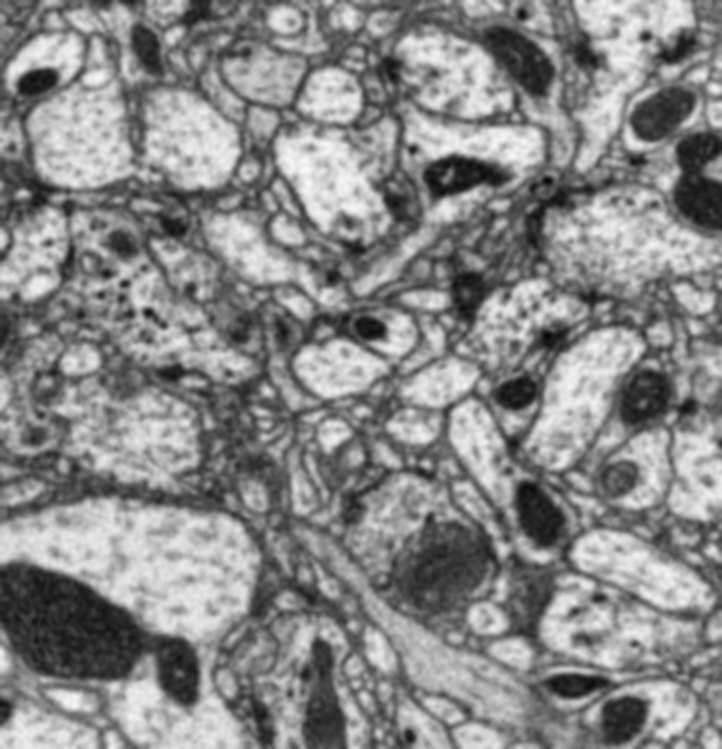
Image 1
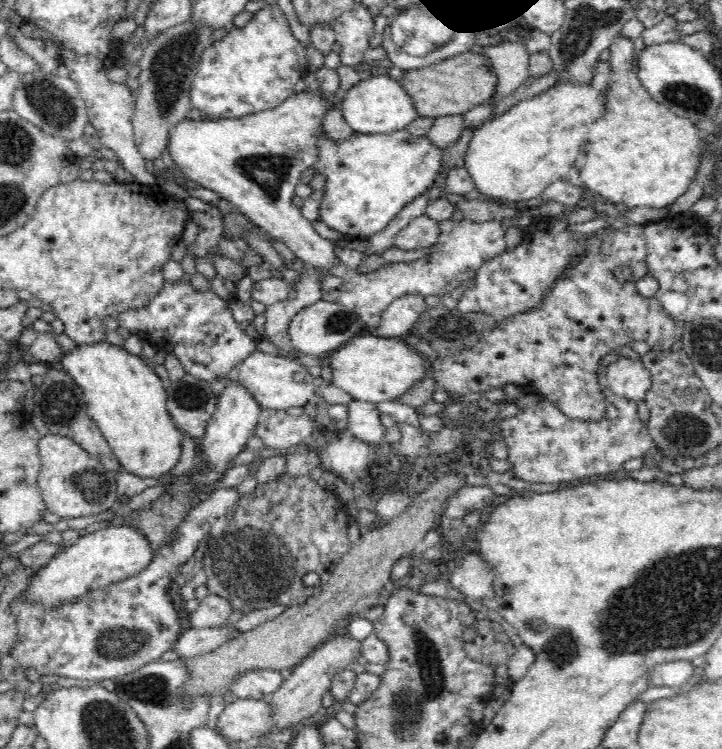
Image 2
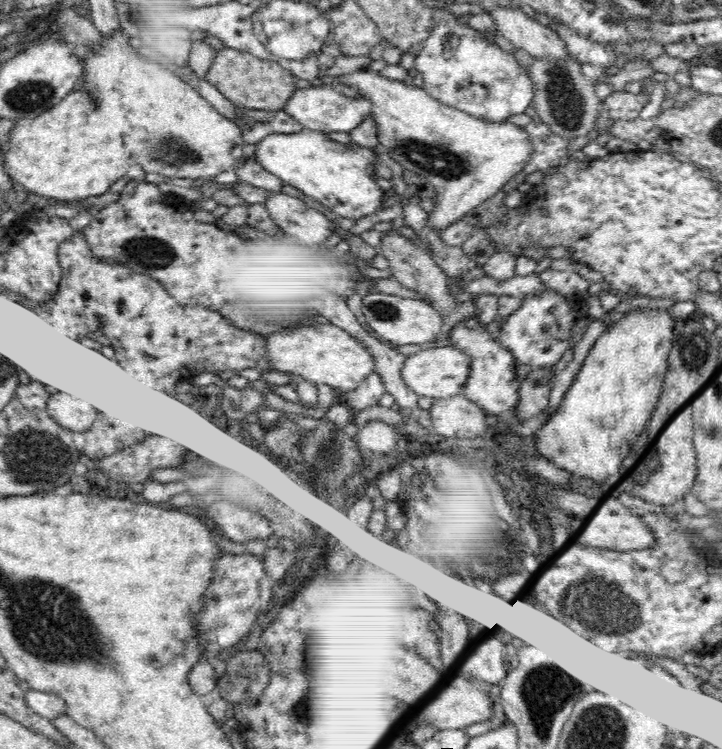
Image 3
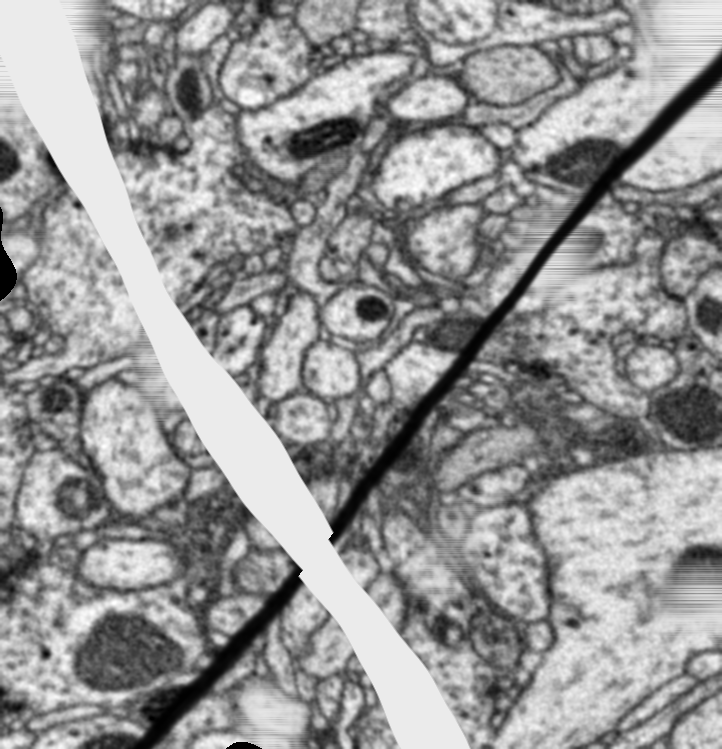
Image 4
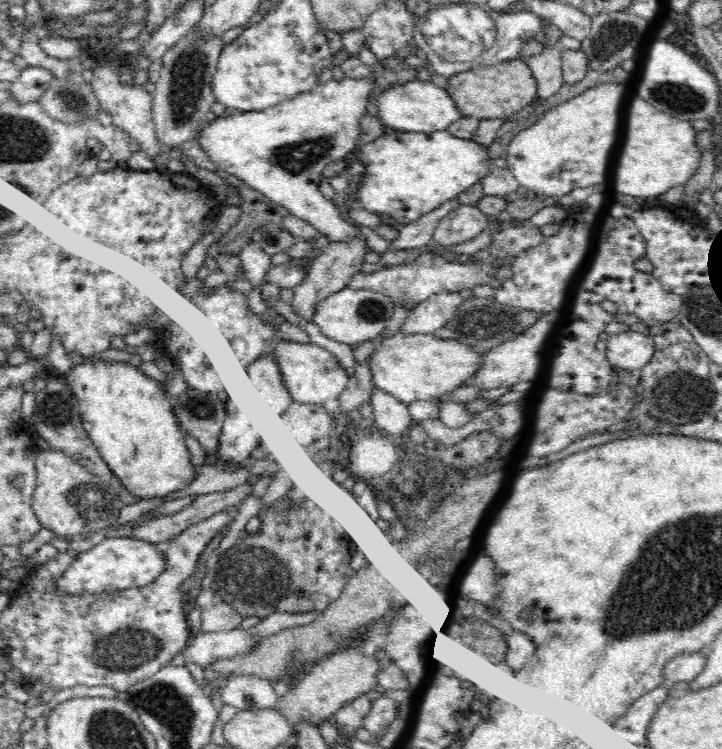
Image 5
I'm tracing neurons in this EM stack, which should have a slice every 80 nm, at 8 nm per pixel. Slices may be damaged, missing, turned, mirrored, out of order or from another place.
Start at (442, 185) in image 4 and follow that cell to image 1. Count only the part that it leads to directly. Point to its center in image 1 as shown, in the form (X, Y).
(337, 176)

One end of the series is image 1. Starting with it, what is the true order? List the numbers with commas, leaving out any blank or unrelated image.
1, 2, 5, 3, 4

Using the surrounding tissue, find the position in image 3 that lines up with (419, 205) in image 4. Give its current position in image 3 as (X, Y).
(321, 202)

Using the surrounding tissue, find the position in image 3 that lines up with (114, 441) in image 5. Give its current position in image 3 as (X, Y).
(634, 403)

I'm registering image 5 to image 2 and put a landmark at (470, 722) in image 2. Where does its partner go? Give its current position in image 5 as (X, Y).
(442, 734)

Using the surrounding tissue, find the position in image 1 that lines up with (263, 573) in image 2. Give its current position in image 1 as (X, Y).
(426, 573)

